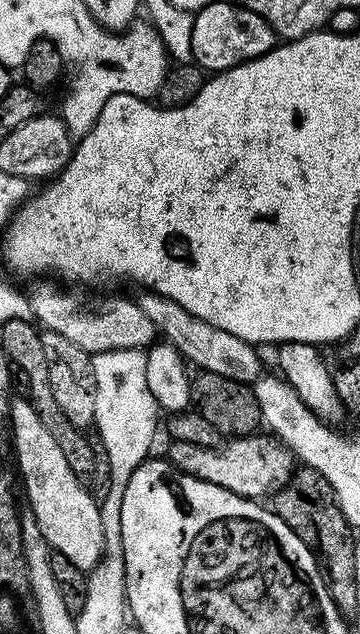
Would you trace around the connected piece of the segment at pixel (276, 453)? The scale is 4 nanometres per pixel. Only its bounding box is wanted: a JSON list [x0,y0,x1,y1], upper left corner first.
[167,434,295,501]

